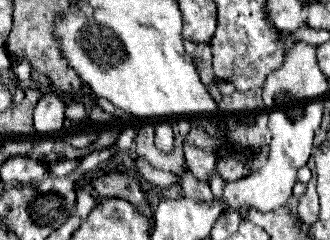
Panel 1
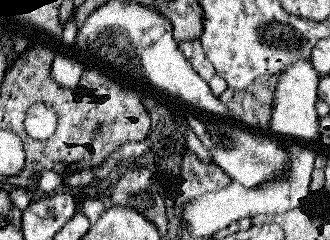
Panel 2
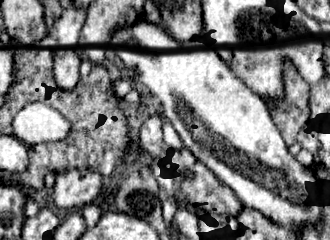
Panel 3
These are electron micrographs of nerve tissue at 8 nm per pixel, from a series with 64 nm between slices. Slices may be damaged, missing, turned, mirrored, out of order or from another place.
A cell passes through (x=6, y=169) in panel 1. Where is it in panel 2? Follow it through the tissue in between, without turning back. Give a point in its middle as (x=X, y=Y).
(x=50, y=180)

